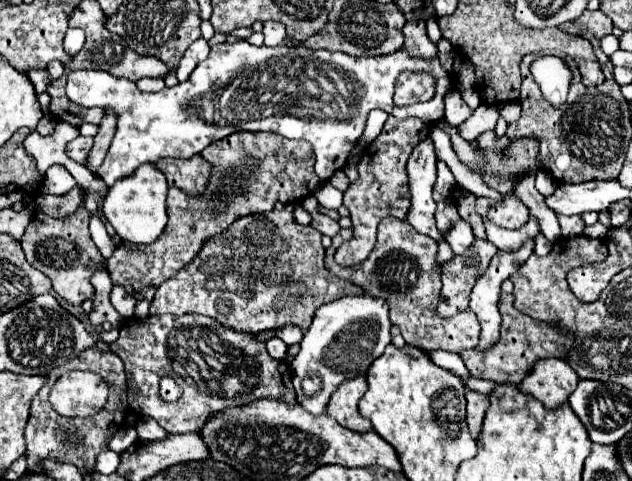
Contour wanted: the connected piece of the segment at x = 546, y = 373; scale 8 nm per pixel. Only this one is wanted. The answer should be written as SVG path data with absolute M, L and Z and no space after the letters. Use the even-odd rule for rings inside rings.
M543 358L535 362L529 374L523 378L521 390L541 400L547 408L557 408L567 402L571 390L577 386L575 372L561 358Z

